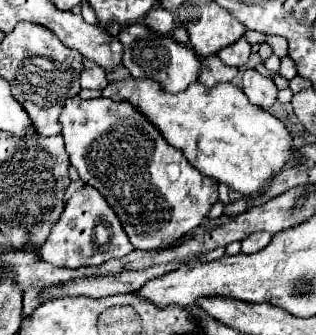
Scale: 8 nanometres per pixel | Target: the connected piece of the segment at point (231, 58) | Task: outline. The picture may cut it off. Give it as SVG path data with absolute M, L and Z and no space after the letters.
M242 37L236 43L218 51L218 57L222 63L228 63L230 67L244 67L248 63L248 57L250 57L250 43Z

